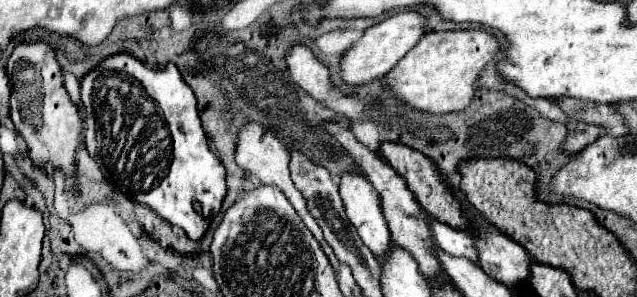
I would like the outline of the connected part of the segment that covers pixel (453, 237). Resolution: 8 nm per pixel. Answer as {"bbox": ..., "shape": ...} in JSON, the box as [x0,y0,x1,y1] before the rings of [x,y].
{"bbox":[429,220,477,262],"shape":[[[429,220],[429,228],[433,230],[433,240],[439,248],[443,248],[451,256],[463,256],[477,262],[477,250],[473,246],[473,238],[467,232],[461,232],[453,226]]]}

